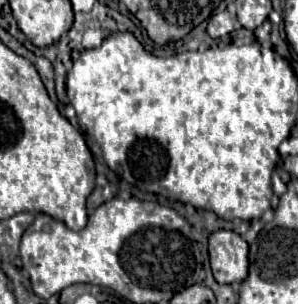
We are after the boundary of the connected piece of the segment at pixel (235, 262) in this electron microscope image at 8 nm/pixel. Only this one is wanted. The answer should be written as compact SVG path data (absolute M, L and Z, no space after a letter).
M217 230L209 236L209 262L219 284L243 282L247 278L247 242L231 230Z

